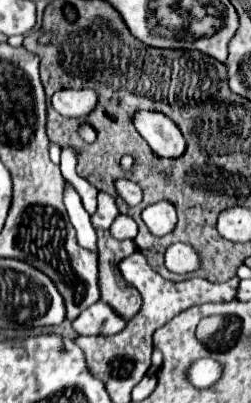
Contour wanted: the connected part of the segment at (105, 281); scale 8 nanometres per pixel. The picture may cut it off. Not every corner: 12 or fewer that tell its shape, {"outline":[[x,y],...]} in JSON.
{"outline":[[97,229],[101,299],[131,319],[141,295],[123,279],[119,263],[137,251]]}

